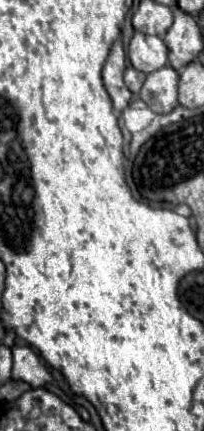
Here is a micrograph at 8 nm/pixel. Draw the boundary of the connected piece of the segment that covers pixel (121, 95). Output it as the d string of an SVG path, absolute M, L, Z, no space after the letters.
M116 40L110 54L108 54L108 58L106 58L104 70L102 70L102 80L104 80L106 92L112 98L112 104L114 104L116 112L122 112L128 106L130 98L132 98L132 94L128 92L128 88L122 80L124 70L126 70L124 46L122 46L122 40Z

